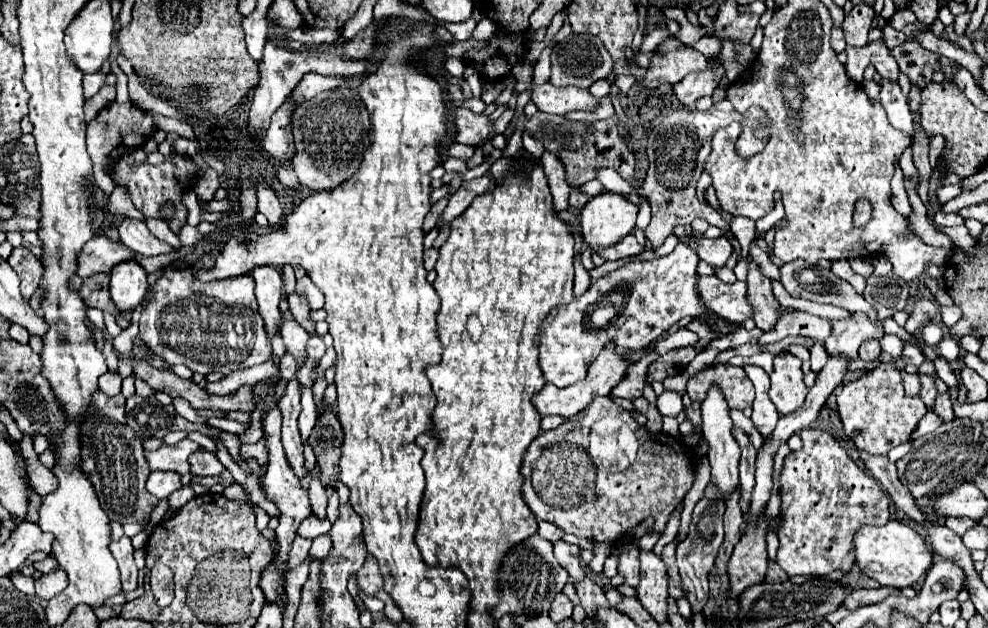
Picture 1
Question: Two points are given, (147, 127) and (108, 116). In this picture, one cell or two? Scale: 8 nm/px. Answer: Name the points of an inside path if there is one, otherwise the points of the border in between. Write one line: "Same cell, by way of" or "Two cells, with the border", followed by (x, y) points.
Same cell, by way of (127, 121)

